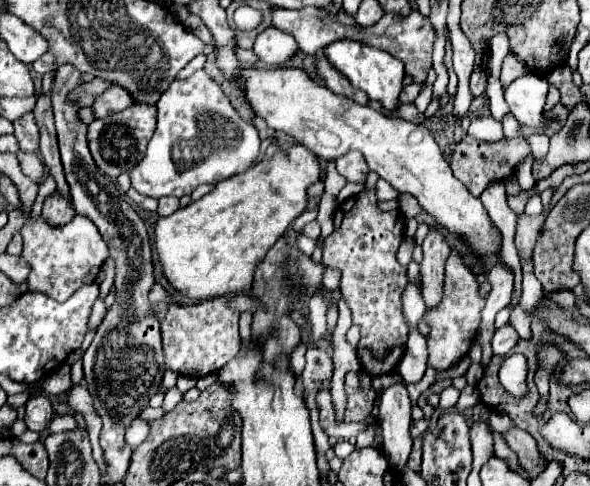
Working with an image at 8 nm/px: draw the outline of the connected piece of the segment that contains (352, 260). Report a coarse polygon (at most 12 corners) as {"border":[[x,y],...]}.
{"border":[[375,190],[343,204],[323,244],[361,328],[371,376],[397,368],[409,336],[395,254],[405,220]]}

